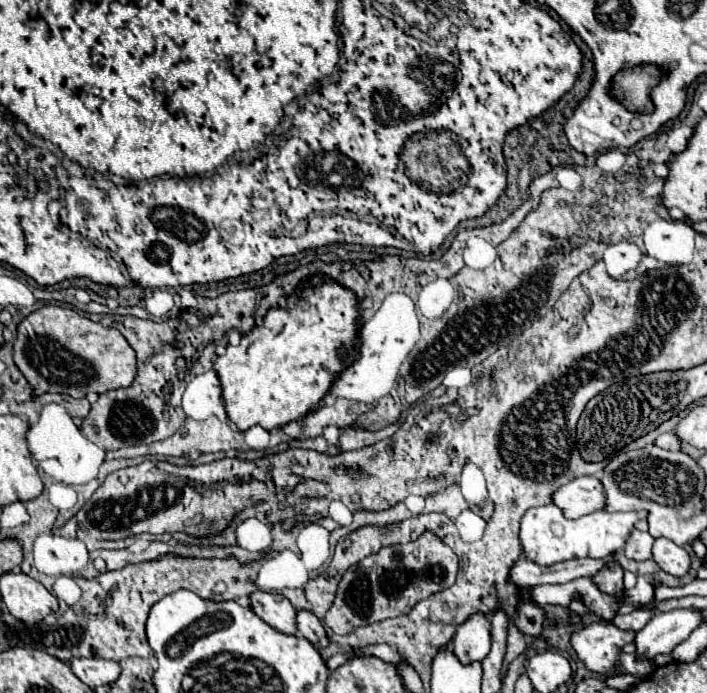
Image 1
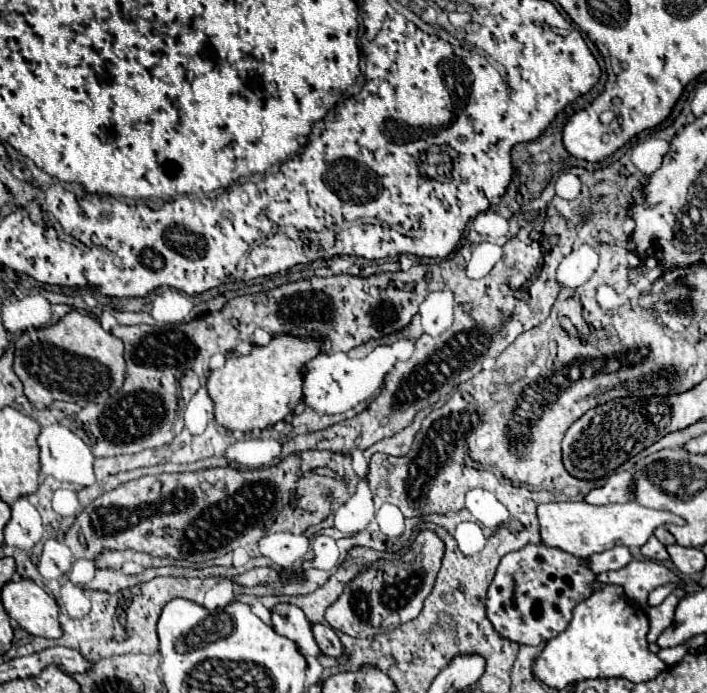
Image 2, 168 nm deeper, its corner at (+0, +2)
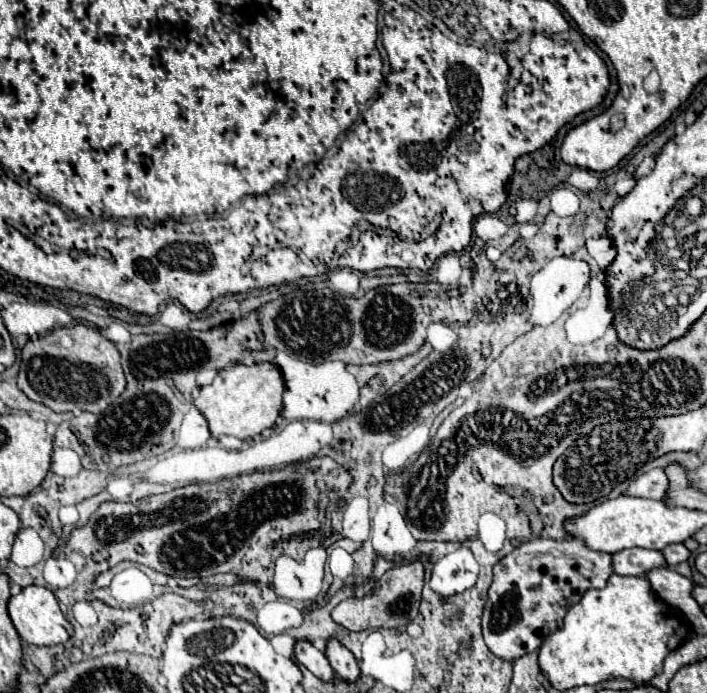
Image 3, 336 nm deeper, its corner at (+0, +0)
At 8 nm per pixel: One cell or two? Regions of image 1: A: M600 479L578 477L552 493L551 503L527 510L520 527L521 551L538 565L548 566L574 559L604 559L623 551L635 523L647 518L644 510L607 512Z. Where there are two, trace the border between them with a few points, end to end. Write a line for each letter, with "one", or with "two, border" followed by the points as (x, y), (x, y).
A: two, border (551, 503), (568, 518), (580, 517), (600, 508), (602, 509)

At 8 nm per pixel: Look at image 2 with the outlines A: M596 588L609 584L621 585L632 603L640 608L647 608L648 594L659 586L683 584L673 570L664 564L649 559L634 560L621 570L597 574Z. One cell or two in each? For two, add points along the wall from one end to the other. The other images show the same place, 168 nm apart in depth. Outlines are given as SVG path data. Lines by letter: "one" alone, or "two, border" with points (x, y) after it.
A: one

